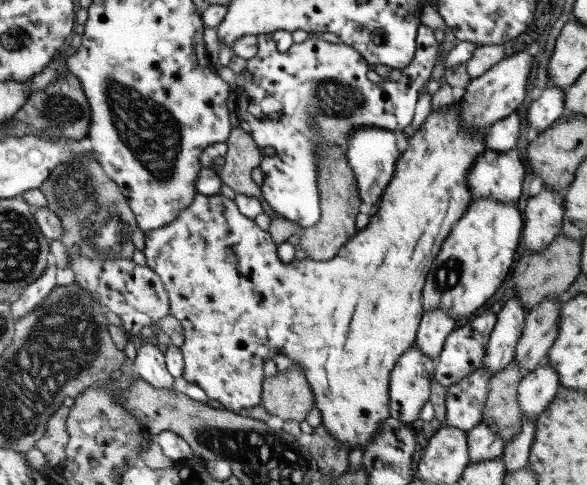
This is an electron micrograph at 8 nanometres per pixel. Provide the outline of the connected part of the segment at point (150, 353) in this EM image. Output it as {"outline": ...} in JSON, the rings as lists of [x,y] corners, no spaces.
{"outline":[[[140,339],[136,356],[132,361],[135,373],[153,388],[174,390],[173,377],[168,373],[163,358],[163,349],[156,344]]]}

